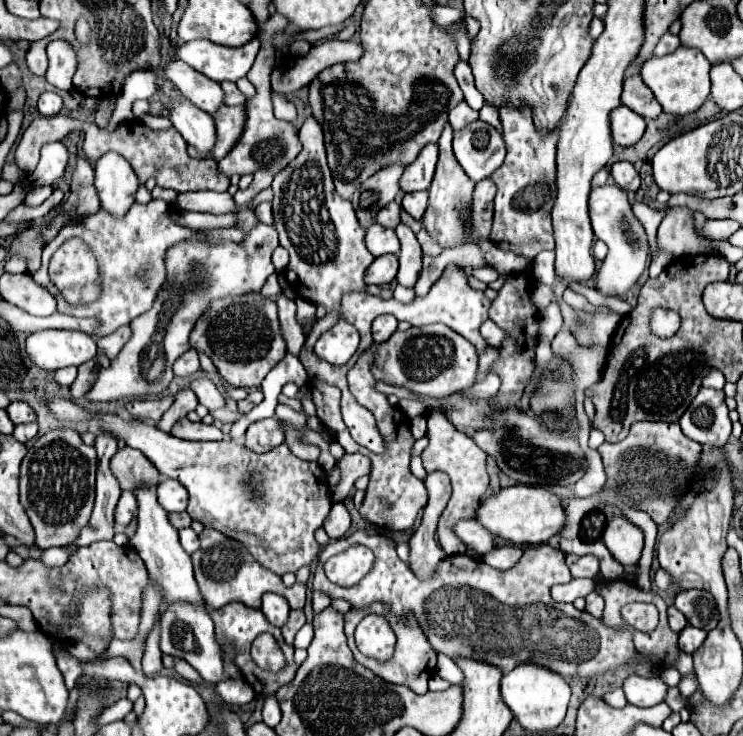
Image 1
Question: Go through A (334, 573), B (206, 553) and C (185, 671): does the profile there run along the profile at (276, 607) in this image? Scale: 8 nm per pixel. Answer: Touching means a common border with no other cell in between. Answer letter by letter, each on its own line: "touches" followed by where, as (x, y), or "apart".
A: apart
B: touches (278, 594)
C: apart

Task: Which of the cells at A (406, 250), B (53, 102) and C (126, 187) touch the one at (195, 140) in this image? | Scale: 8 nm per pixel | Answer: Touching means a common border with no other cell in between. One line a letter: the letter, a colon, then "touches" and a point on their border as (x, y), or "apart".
A: apart
B: apart
C: apart

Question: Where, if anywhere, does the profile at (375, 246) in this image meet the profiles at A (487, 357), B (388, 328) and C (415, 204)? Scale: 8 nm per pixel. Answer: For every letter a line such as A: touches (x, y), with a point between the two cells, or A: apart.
A: apart
B: apart
C: apart

